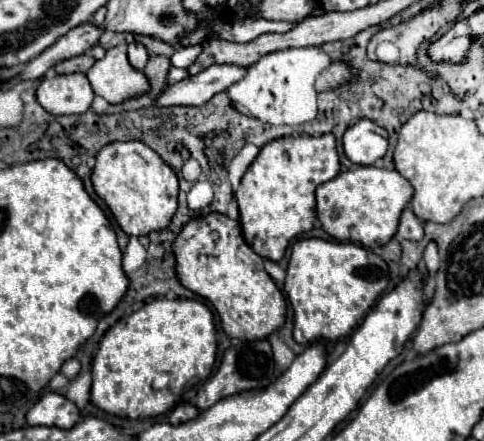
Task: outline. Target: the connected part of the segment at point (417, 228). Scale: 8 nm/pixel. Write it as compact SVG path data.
M410 206L402 212L400 226L398 226L398 236L406 238L406 240L412 240L412 242L422 240L422 236L424 236L424 222L420 218L416 218L416 214L412 212Z

